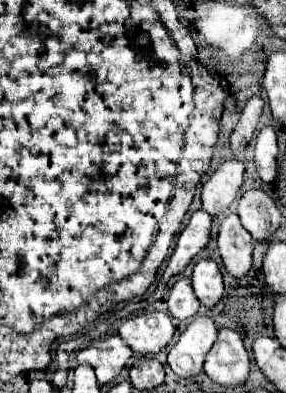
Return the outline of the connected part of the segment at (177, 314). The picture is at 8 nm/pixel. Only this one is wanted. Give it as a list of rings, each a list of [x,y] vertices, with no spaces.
[[[182,278],[172,286],[170,296],[168,296],[168,310],[180,322],[190,320],[198,314],[200,302],[194,296],[194,290],[192,290],[192,284],[188,278]]]

